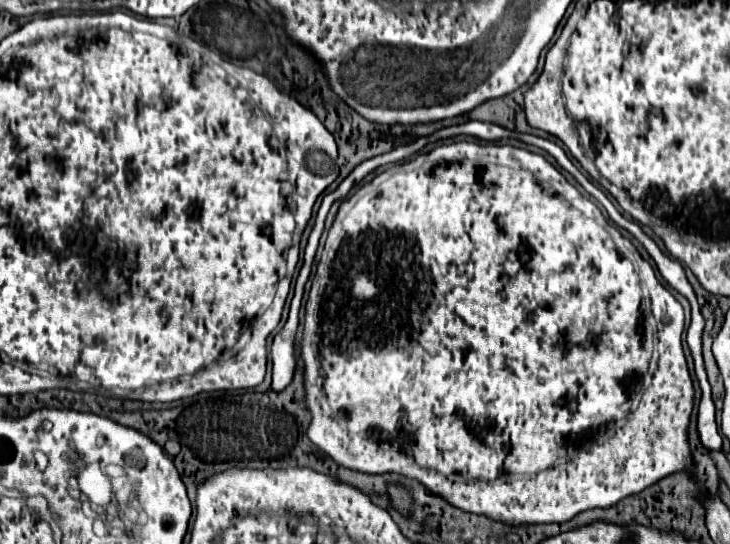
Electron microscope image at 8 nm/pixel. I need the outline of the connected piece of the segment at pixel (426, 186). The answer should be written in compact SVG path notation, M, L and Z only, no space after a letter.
M466 140L443 144L435 148L433 152L419 153L403 164L395 164L393 168L377 174L371 182L359 187L349 199L342 201L338 209L329 229L321 260L317 264L317 272L315 272L313 286L309 290L309 298L305 306L301 360L305 364L303 366L305 404L307 404L307 410L311 412L311 424L307 428L309 440L313 440L317 448L327 452L339 466L359 470L359 472L369 472L369 474L395 472L395 474L413 478L421 482L429 492L443 496L443 500L447 500L451 506L463 508L465 512L491 516L491 520L505 520L505 524L565 522L565 520L571 520L575 514L589 508L609 508L617 504L619 500L623 500L625 496L637 494L645 490L647 486L655 484L655 480L661 480L663 476L671 476L671 472L689 472L689 476L695 476L693 474L695 460L691 460L691 446L689 446L689 422L693 412L695 390L693 390L693 380L691 380L689 366L683 354L683 344L681 344L681 334L685 328L683 306L657 279L652 265L641 258L637 248L619 232L618 227L609 221L594 200L585 198L542 155L509 144L496 145L488 142L486 145Z

